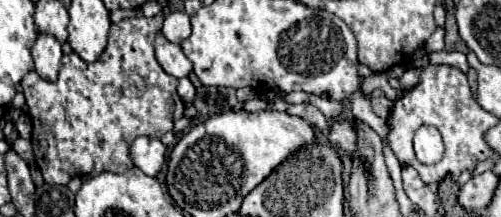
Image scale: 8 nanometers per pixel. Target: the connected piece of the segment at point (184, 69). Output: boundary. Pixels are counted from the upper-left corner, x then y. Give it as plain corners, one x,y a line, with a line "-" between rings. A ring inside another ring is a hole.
163,35
155,39
155,55
159,65
165,73
173,77
187,77
191,73
191,61
185,57
183,49
171,41
167,41

